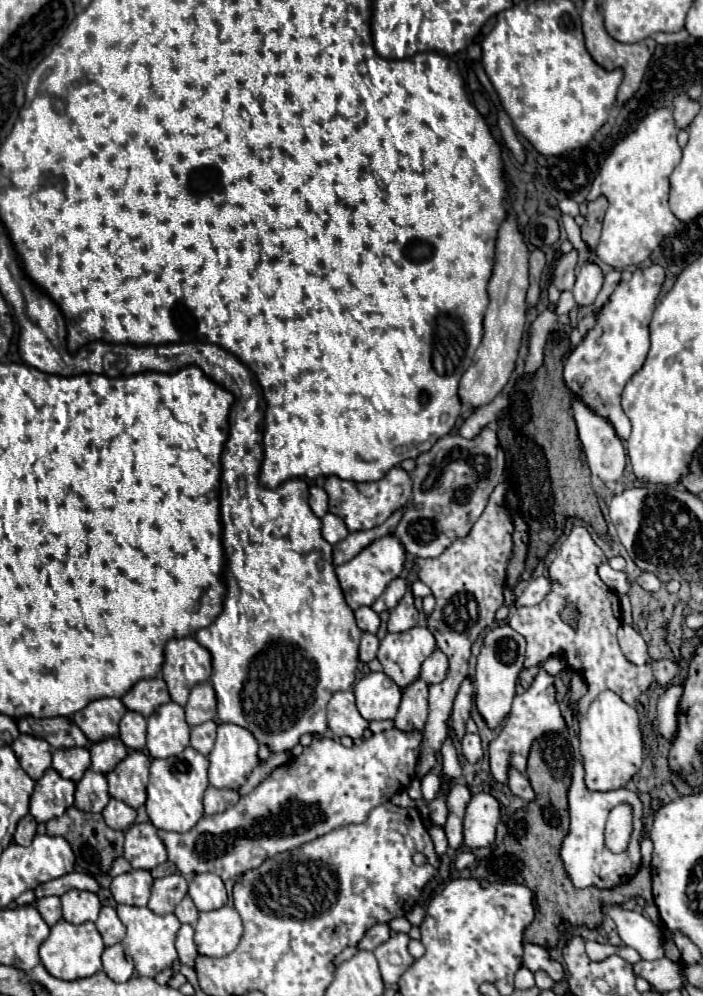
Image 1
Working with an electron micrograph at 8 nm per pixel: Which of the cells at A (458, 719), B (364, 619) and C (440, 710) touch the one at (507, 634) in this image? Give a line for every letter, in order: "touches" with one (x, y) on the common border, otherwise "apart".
A: touches (473, 691)
B: apart
C: touches (485, 630)

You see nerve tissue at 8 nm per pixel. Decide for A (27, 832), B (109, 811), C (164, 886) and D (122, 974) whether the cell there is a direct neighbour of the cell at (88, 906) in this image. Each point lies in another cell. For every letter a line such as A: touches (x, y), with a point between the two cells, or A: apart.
A: apart
B: apart
C: apart
D: apart

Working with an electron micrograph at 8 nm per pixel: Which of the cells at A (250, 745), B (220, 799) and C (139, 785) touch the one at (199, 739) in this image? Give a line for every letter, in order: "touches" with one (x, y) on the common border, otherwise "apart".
A: touches (214, 740)
B: apart
C: apart

